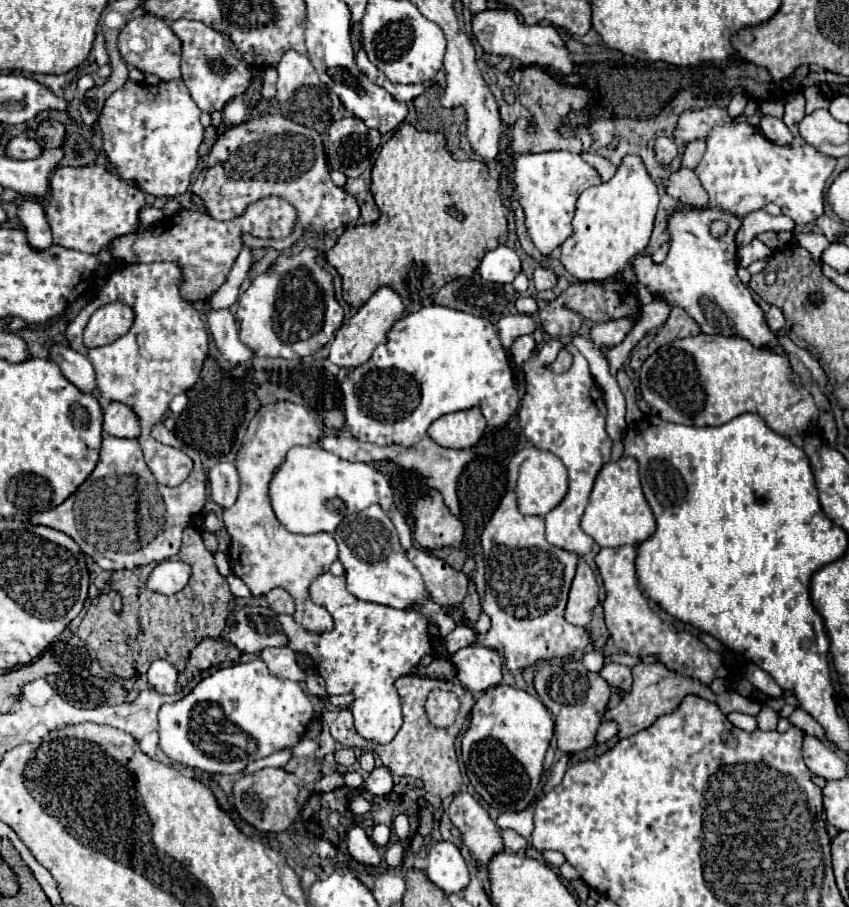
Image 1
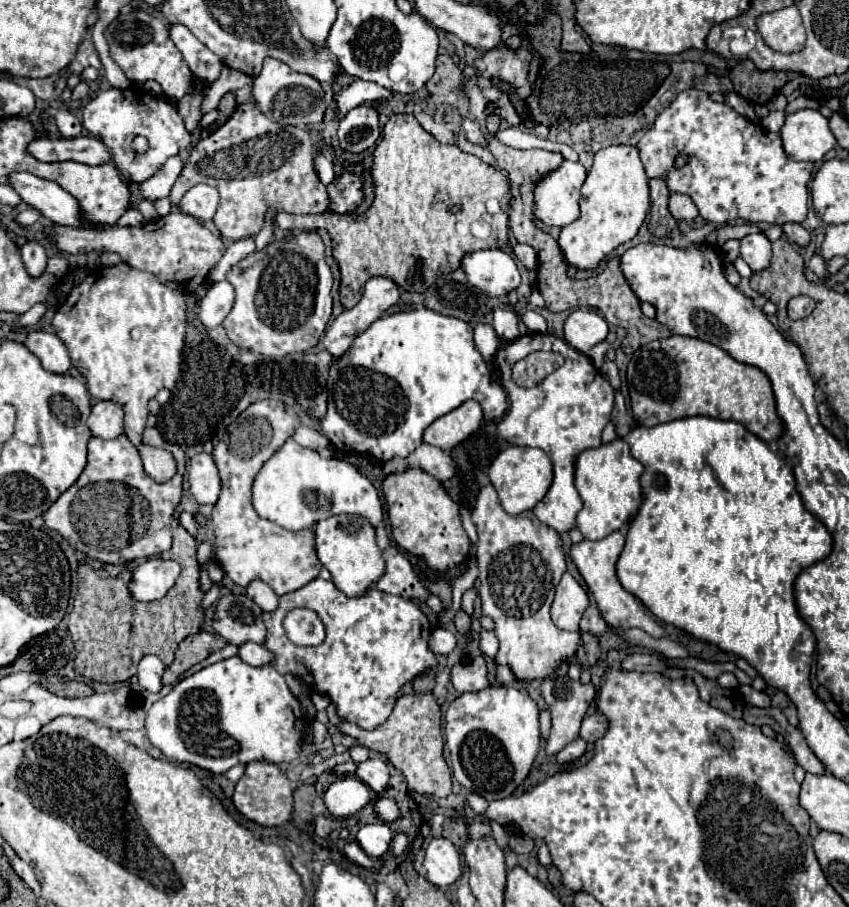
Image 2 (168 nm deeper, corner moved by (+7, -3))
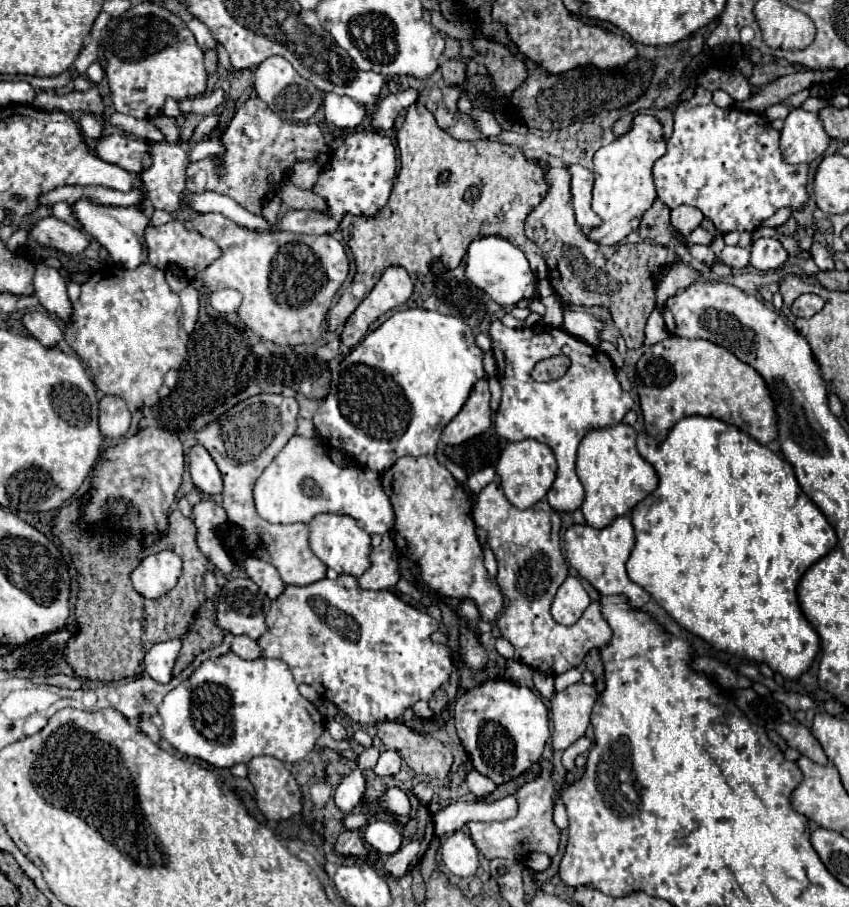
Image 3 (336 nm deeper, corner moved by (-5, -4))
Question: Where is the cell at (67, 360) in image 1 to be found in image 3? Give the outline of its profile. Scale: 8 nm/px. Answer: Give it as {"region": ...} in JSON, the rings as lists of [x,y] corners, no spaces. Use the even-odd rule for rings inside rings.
{"region":[[[39,310],[25,312],[21,322],[29,330],[29,334],[35,336],[43,346],[57,346],[57,342],[63,338],[61,328],[45,312],[39,312]]]}

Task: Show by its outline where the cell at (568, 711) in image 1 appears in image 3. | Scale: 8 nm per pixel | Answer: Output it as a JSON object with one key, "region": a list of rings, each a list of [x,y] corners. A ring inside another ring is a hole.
{"region":[[[583,682],[571,684],[555,694],[551,702],[553,750],[565,750],[569,744],[573,744],[585,734],[595,700],[597,700],[595,686],[585,686]]]}

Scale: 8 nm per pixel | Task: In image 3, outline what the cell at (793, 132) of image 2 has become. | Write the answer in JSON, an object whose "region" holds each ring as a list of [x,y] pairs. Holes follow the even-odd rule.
{"region":[[[793,108],[785,118],[779,148],[787,164],[809,164],[827,150],[829,140],[815,112]]]}

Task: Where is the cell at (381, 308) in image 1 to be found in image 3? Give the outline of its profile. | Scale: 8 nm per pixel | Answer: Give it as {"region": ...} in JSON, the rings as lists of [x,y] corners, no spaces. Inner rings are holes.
{"region":[[[389,266],[373,290],[355,308],[349,320],[343,324],[341,342],[349,348],[357,346],[365,336],[371,322],[375,322],[387,310],[395,310],[413,294],[413,280],[403,266]]]}

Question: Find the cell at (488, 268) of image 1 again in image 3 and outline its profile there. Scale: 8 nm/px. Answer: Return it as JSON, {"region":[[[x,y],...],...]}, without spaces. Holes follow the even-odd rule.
{"region":[[[485,236],[477,238],[469,244],[467,248],[467,266],[465,266],[465,276],[483,292],[487,292],[499,306],[509,308],[515,306],[523,298],[535,296],[535,274],[529,268],[529,262],[525,254],[507,242],[501,236]]]}

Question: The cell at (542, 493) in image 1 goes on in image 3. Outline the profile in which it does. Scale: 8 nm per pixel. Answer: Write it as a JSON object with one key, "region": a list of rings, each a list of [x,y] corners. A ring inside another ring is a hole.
{"region":[[[533,438],[509,442],[497,462],[497,474],[501,478],[501,488],[507,500],[517,508],[531,508],[535,502],[545,498],[547,490],[551,488],[555,480],[555,472],[557,472],[557,462],[555,462],[551,448],[547,444],[535,442]]]}

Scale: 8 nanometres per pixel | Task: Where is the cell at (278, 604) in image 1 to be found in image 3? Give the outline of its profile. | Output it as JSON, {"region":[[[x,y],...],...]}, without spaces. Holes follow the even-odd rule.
{"region":[[[249,556],[245,560],[247,564],[247,576],[271,598],[275,600],[283,590],[285,590],[285,584],[283,580],[279,578],[279,572],[275,570],[275,566],[271,566],[269,562],[263,562],[255,556]]]}

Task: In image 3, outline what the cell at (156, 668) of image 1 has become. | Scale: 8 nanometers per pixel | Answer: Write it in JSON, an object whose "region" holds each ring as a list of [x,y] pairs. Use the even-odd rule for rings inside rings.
{"region":[[[181,638],[155,644],[145,654],[145,672],[153,680],[157,680],[161,684],[167,684],[171,680],[171,670],[173,670],[173,664],[177,660],[179,650],[181,650]]]}

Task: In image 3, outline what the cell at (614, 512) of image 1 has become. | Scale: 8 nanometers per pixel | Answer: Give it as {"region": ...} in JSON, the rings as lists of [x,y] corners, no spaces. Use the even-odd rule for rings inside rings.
{"region":[[[615,424],[607,428],[595,428],[585,434],[585,438],[579,444],[579,454],[577,454],[577,476],[585,488],[585,498],[581,504],[581,512],[587,520],[589,526],[593,528],[605,528],[611,524],[613,518],[627,514],[637,502],[641,502],[647,494],[651,494],[657,488],[657,474],[649,462],[645,462],[635,446],[635,430],[629,424]]]}

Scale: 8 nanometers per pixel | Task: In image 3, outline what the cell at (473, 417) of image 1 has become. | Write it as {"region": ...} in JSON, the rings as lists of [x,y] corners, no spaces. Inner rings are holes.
{"region":[[[481,378],[471,390],[463,410],[445,426],[441,434],[443,444],[461,444],[491,426],[491,408],[489,408],[489,388],[487,380]]]}

